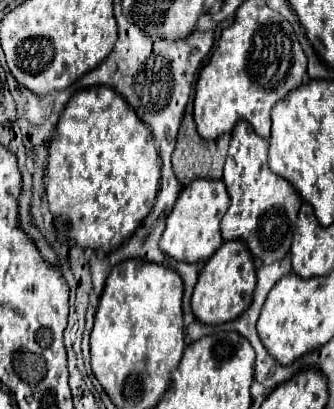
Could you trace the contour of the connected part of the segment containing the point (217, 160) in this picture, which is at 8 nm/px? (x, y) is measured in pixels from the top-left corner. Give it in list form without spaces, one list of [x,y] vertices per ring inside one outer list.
[[[187,106],[173,152],[173,170],[177,180],[181,180],[183,186],[191,184],[197,178],[219,180],[223,176],[229,140],[231,134],[223,134],[211,142],[199,138],[193,124],[191,106]]]

